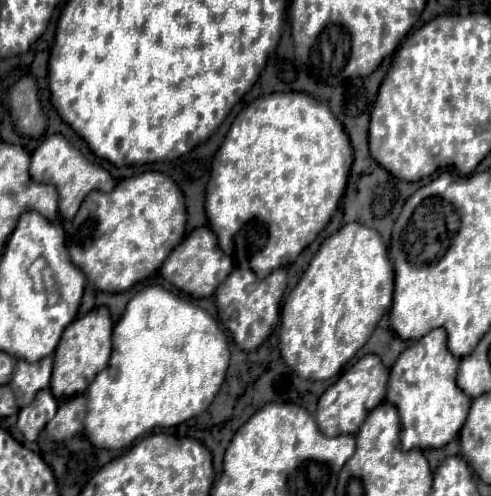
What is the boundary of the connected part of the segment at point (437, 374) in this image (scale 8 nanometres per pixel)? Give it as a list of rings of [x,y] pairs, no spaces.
[[[443,327],[433,329],[397,357],[391,367],[387,401],[399,411],[403,451],[413,447],[439,449],[459,435],[459,429],[467,419],[471,399],[455,383],[457,367],[459,359],[447,349],[447,333]]]

